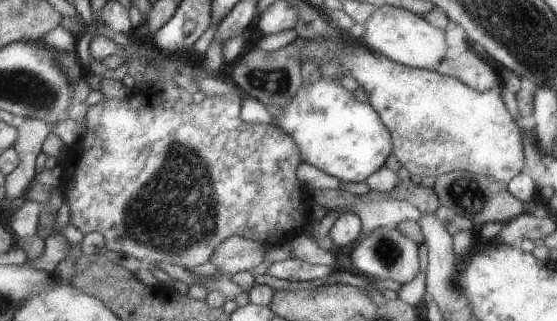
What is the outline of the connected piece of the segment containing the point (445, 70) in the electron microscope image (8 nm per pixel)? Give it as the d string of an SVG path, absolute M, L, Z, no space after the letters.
M476 50L463 52L456 59L442 59L433 70L438 75L458 79L477 92L491 90L499 85L499 79L476 55Z

